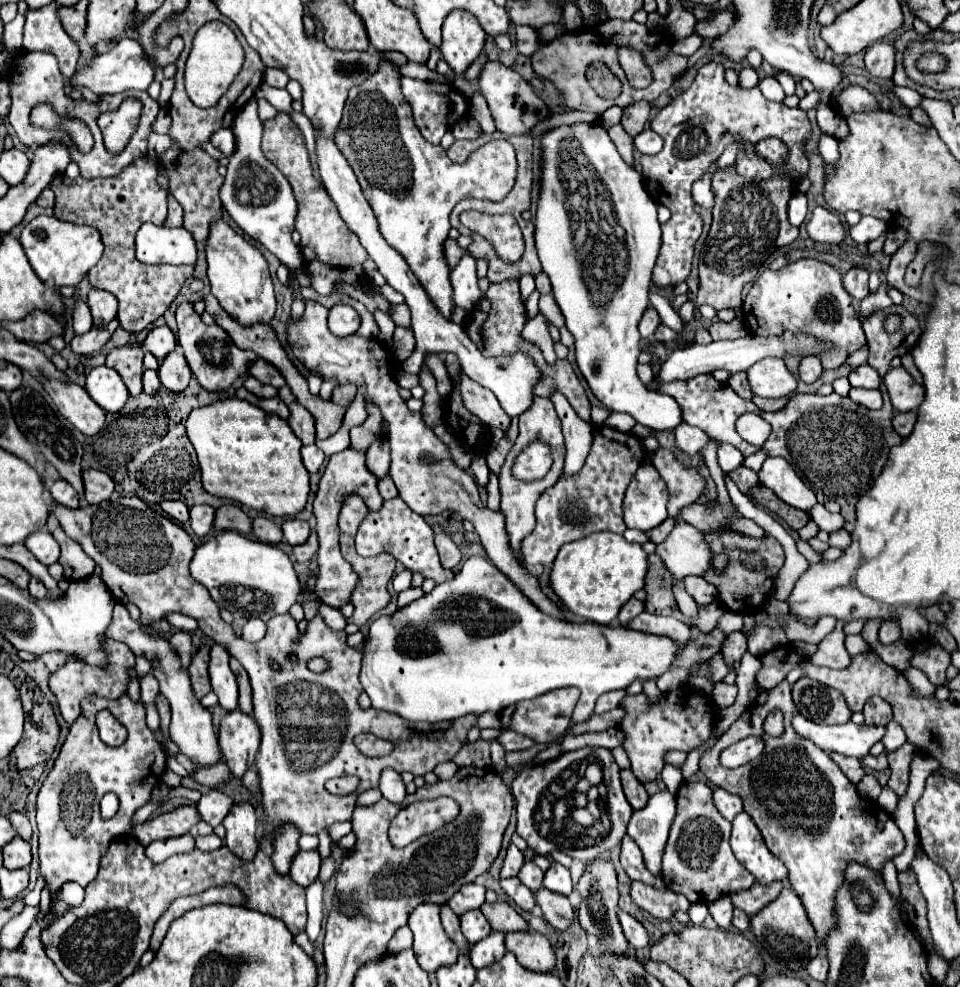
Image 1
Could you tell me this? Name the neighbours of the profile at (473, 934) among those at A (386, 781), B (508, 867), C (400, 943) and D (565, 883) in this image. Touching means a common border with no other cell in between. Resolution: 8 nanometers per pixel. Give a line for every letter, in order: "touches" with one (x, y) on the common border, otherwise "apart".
A: apart
B: apart
C: apart
D: apart

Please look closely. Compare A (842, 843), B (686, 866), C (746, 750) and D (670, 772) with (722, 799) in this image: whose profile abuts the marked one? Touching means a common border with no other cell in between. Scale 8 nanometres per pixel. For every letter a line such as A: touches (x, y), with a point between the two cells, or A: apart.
A: touches (732, 793)
B: touches (717, 808)
C: apart
D: apart

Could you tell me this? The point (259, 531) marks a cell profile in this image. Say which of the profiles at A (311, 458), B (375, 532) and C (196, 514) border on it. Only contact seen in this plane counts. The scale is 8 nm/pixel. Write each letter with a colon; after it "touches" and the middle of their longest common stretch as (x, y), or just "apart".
A: apart
B: apart
C: apart

